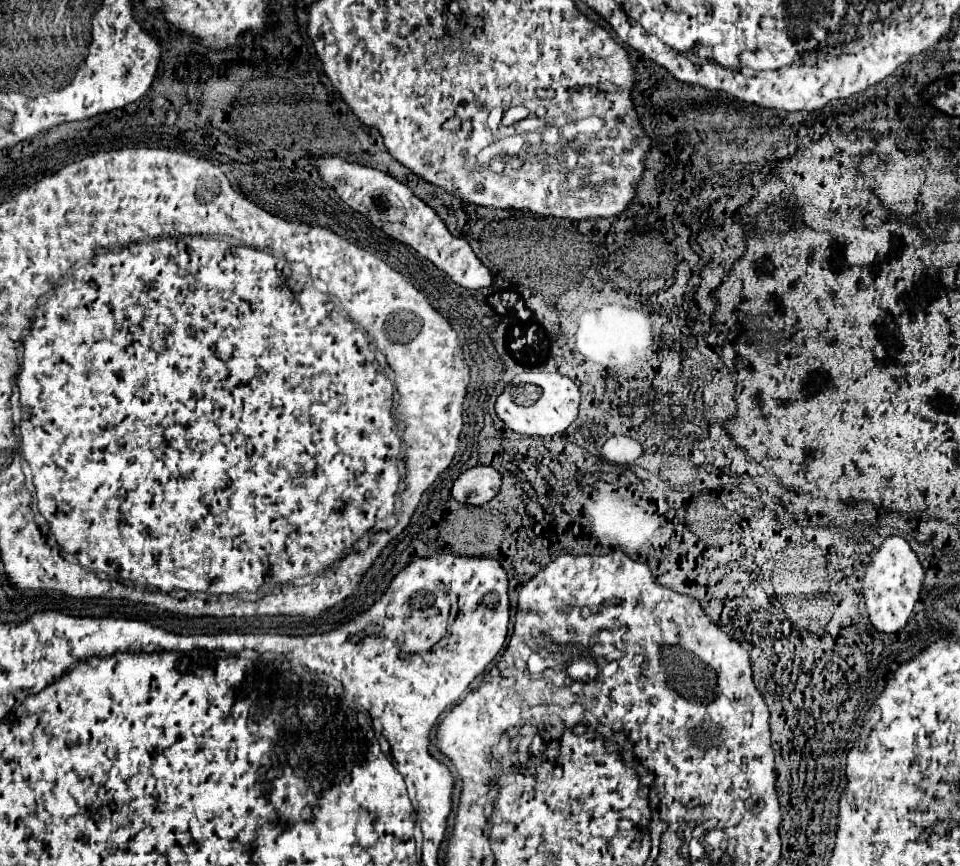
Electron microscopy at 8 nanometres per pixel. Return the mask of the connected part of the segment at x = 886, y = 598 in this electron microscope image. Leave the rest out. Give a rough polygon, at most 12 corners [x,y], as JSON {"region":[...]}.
{"region":[[885,538],[863,598],[875,630],[907,626],[925,570],[909,542]]}

